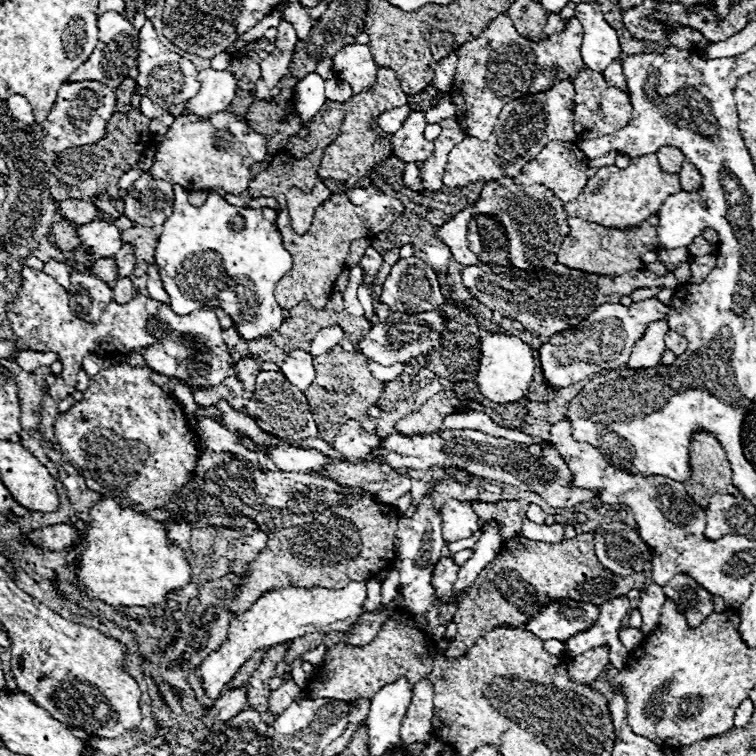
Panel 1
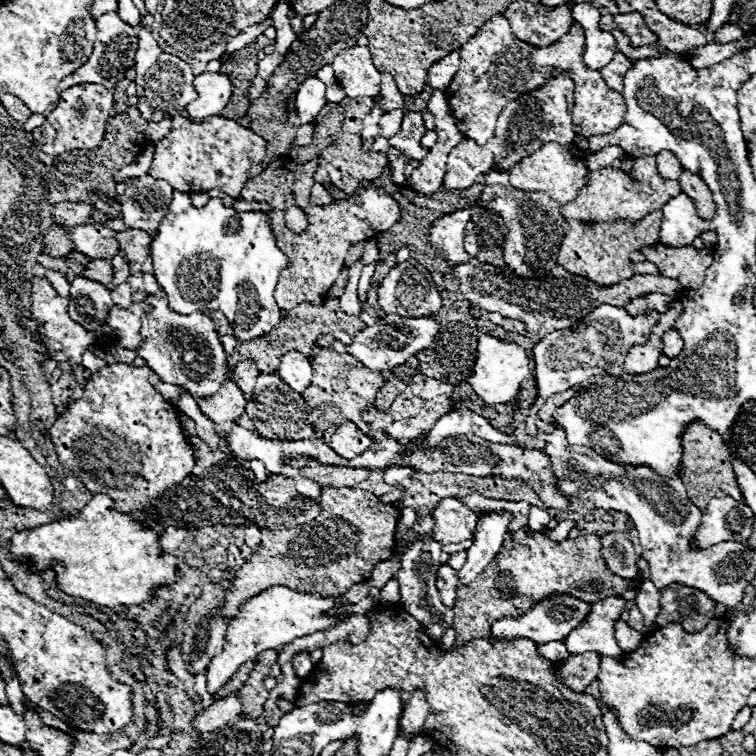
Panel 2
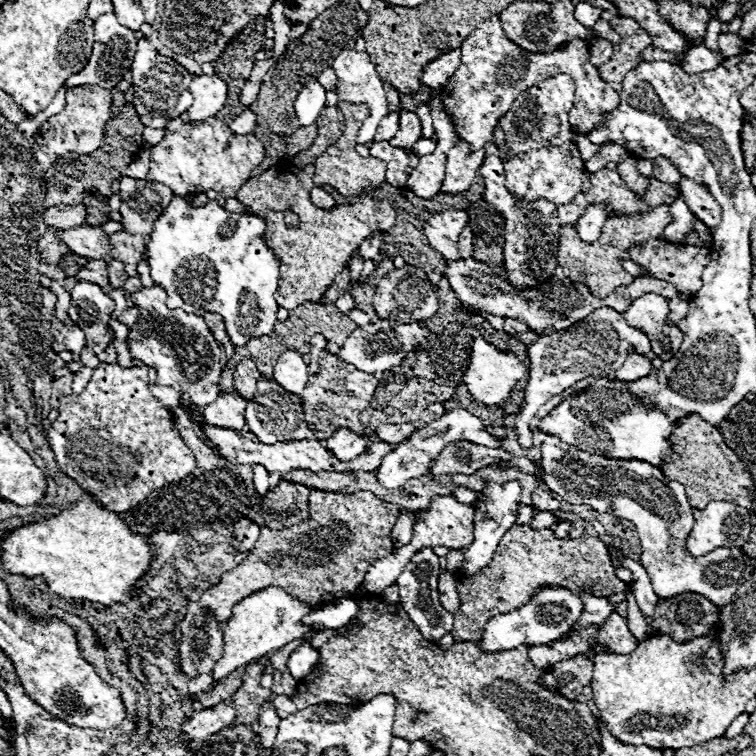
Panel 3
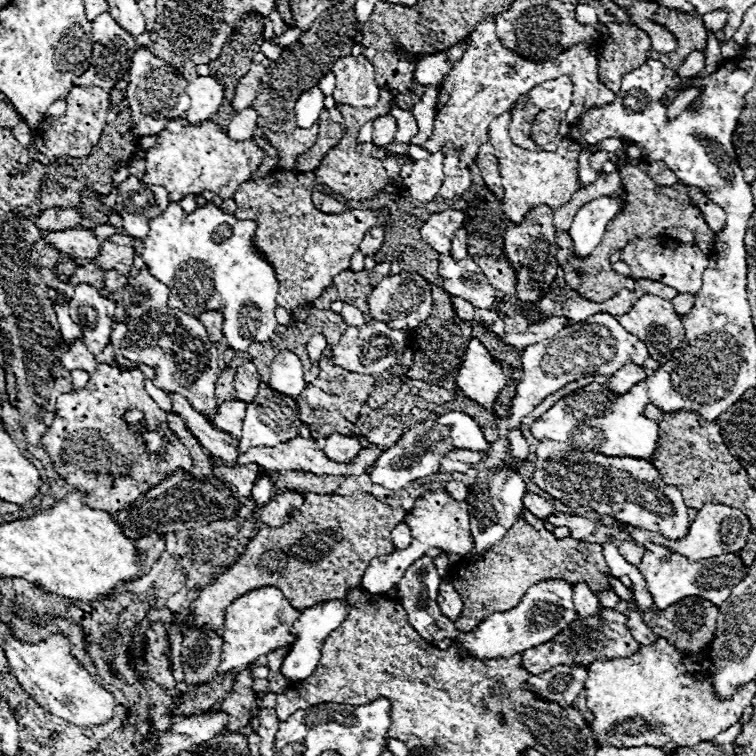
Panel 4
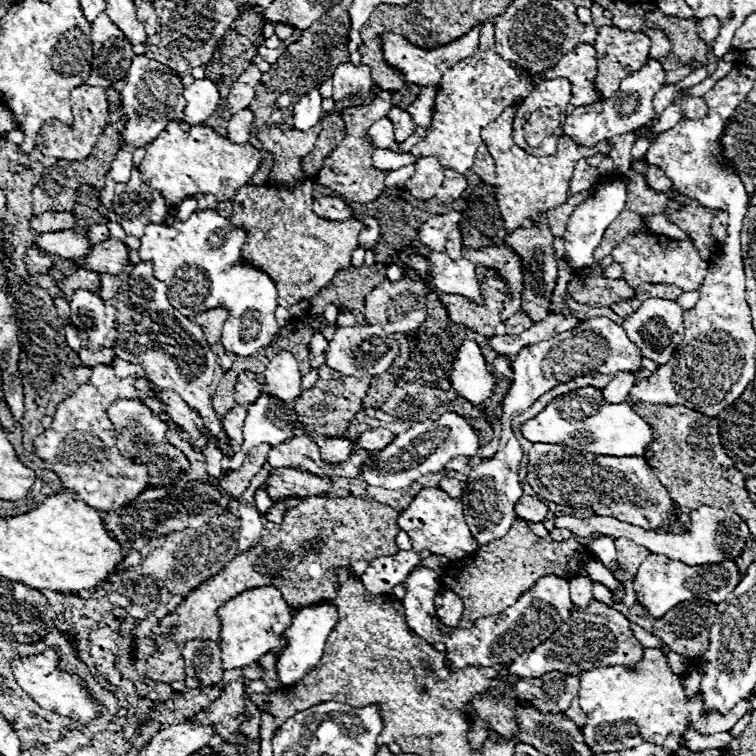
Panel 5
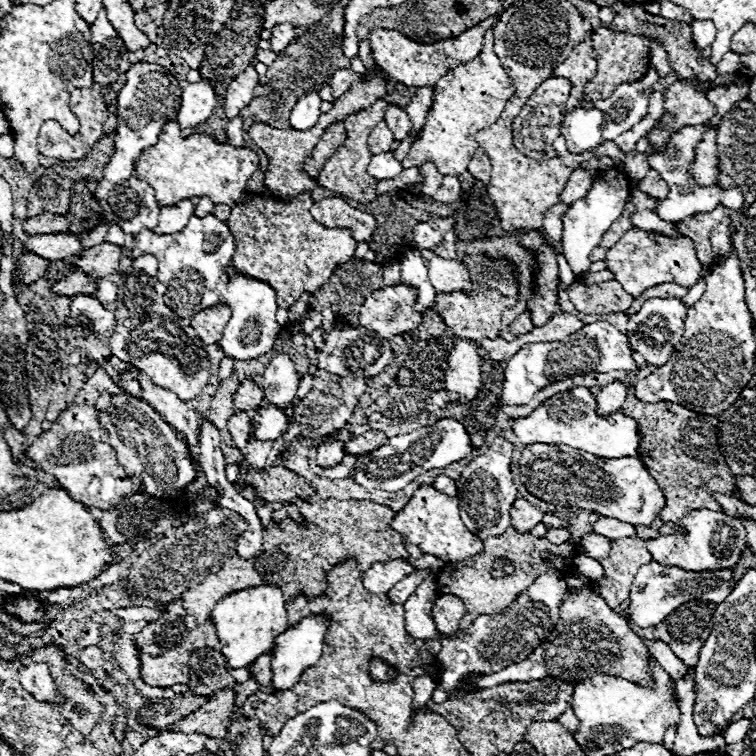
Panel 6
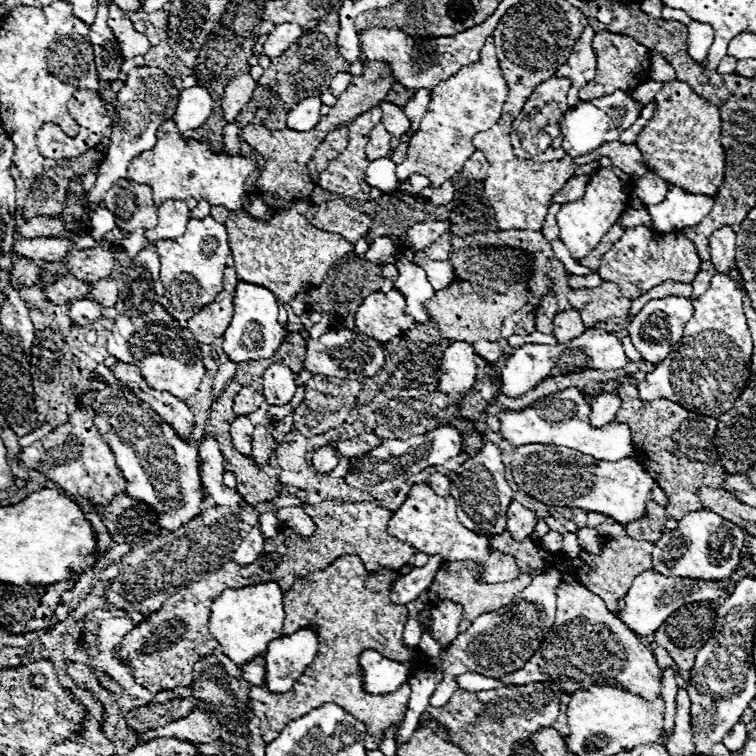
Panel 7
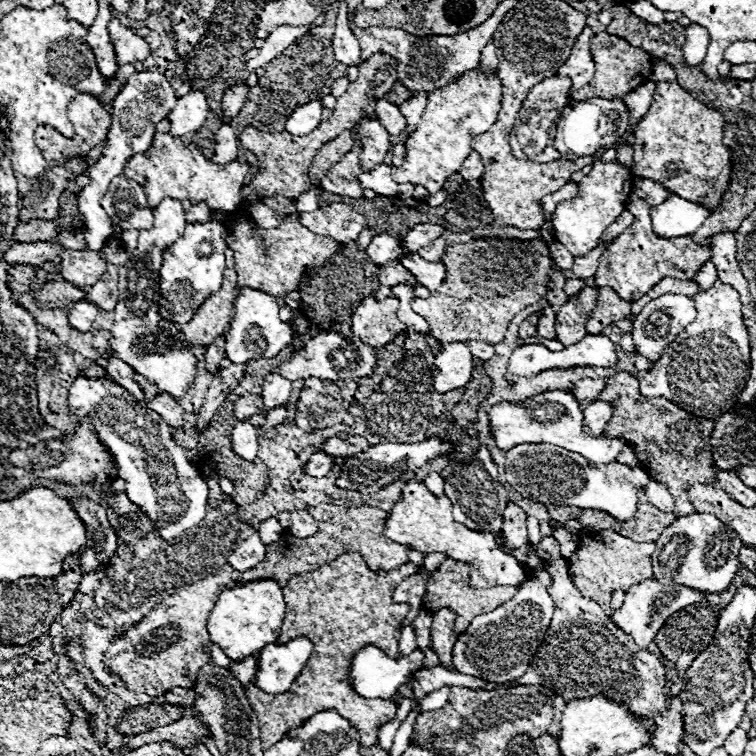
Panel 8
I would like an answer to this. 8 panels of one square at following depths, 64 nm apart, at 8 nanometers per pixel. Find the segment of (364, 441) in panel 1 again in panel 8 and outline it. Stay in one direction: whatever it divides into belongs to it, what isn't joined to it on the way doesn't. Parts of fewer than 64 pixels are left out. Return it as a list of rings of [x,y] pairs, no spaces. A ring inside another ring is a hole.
[[[322,450],[314,452],[314,454],[310,456],[310,460],[306,462],[306,466],[304,466],[304,470],[306,470],[310,476],[316,476],[316,478],[326,476],[332,468],[334,468],[332,456],[328,456],[328,454],[322,452]]]

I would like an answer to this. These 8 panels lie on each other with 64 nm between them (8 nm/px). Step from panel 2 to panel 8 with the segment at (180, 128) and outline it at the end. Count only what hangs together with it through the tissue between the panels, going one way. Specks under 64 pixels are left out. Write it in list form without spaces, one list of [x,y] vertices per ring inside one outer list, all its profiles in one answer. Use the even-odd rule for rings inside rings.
[[[162,120],[156,124],[156,134],[152,146],[144,154],[132,156],[124,168],[124,176],[136,180],[138,184],[144,186],[148,194],[148,204],[156,208],[160,200],[164,198],[174,198],[174,200],[190,200],[192,204],[196,202],[206,202],[212,210],[226,210],[226,212],[236,212],[240,206],[240,190],[244,188],[244,178],[250,172],[250,164],[242,164],[238,160],[228,162],[228,164],[214,164],[210,158],[198,150],[196,144],[182,144],[180,138],[170,136],[170,122]]]

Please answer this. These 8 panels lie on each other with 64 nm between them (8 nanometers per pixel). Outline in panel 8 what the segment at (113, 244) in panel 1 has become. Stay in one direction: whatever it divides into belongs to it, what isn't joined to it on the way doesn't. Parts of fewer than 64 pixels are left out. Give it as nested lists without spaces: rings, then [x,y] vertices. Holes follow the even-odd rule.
[[[14,242],[8,252],[4,252],[2,260],[8,260],[8,264],[34,264],[40,266],[44,262],[52,262],[60,252],[60,244],[48,242]]]

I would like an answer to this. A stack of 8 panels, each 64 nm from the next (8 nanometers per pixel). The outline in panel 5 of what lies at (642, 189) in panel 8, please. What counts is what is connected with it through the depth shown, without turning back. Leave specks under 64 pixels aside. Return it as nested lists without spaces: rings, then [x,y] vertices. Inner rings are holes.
[[[656,166],[646,168],[646,180],[654,190],[660,190],[660,192],[668,192],[672,188],[672,180],[668,180],[668,176]]]

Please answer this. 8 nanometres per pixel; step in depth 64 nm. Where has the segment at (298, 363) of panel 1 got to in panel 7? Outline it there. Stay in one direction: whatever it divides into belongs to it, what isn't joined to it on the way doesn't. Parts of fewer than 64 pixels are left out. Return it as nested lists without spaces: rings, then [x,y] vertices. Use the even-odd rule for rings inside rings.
[[[274,362],[264,370],[264,398],[272,406],[284,406],[292,400],[296,392],[296,374],[284,364],[284,362]]]

